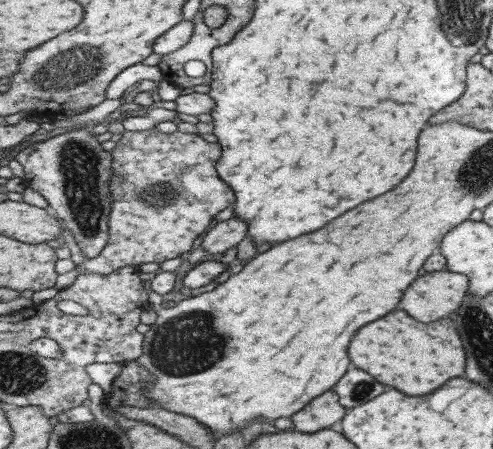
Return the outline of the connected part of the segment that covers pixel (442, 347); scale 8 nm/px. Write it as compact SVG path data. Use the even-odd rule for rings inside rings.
M394 310L368 324L368 328L360 328L356 340L352 340L352 362L356 368L368 372L386 386L408 396L422 396L440 388L446 380L464 374L466 354L450 318L420 324L406 312Z

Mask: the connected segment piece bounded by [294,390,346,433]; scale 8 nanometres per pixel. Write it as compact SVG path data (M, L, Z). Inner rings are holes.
M324 392L324 396L316 396L316 400L312 400L312 404L306 404L306 408L294 416L296 426L300 432L318 432L324 428L331 426L342 420L346 409L342 404L338 404L338 394L332 392Z

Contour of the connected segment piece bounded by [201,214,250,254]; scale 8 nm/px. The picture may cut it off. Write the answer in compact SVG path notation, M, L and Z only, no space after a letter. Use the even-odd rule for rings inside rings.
M235 214L231 219L218 222L212 232L205 237L201 247L208 253L224 254L230 248L238 246L242 240L246 240L248 230L250 230L248 222Z

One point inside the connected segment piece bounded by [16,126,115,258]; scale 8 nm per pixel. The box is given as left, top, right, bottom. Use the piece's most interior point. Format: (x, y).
(73, 172)

